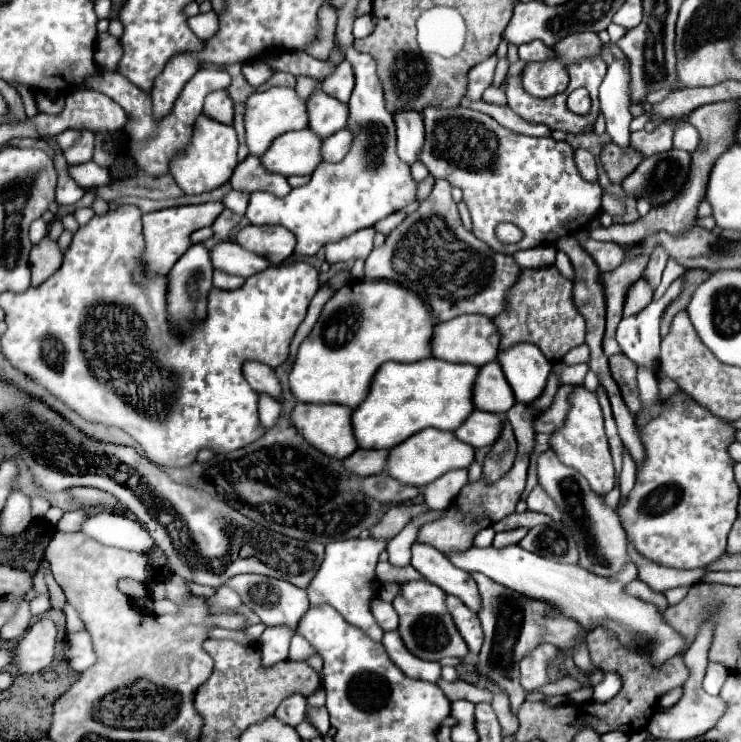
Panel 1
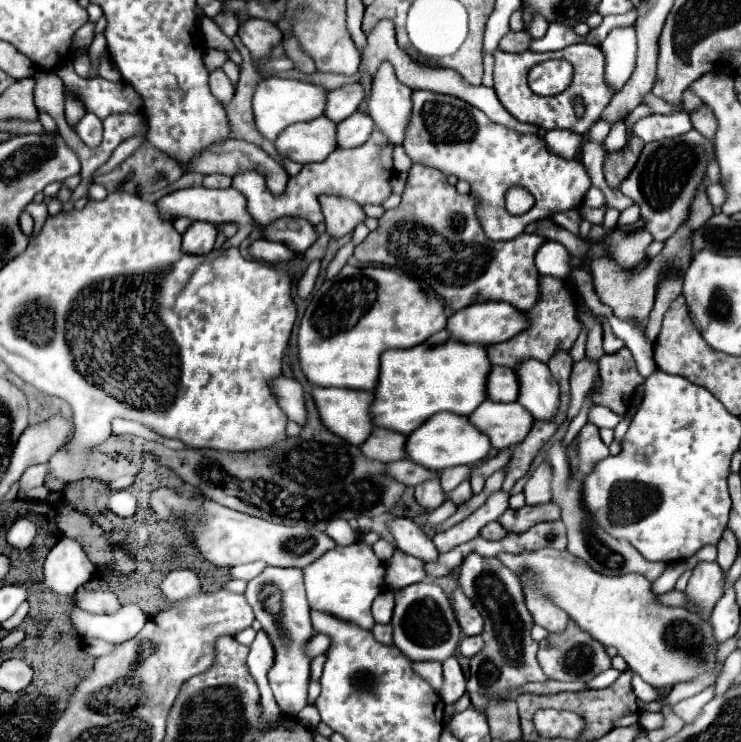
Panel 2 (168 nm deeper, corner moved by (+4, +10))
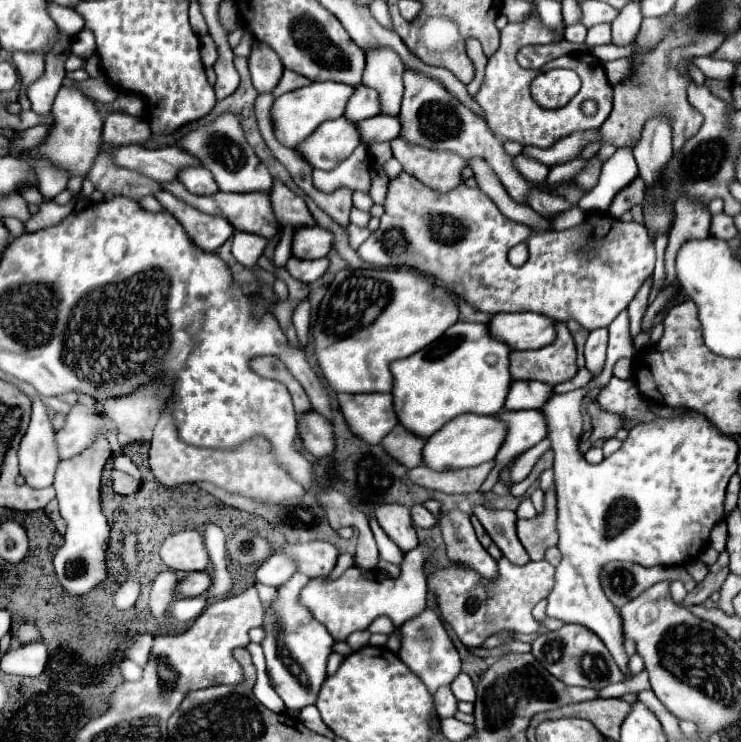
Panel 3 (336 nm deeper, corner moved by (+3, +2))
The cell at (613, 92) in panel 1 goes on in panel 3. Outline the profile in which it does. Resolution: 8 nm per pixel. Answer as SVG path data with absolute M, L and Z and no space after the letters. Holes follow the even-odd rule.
M629 4L625 6L617 20L611 24L611 30L613 30L613 44L615 46L629 46L635 42L635 36L639 32L639 26L641 26L641 12L639 12L639 4Z

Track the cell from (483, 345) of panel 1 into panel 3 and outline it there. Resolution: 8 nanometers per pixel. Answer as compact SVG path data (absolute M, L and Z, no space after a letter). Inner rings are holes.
M501 312L491 318L489 334L511 350L537 350L553 342L555 322L535 312Z

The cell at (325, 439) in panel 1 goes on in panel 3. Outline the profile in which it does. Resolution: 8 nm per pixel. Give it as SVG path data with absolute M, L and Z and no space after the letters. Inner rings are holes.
M337 394L349 430L367 444L379 444L395 424L391 394Z

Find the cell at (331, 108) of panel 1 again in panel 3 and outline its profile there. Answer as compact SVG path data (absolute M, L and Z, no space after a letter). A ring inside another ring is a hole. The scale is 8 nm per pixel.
M363 84L355 86L355 92L349 98L343 116L349 122L359 122L359 120L365 120L365 118L371 118L371 116L377 116L377 114L379 114L379 96L377 96L377 92L369 86L363 86Z

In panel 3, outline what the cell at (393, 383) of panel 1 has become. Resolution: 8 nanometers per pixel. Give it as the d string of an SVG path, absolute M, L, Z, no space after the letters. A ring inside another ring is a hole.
M457 322L437 342L409 358L391 362L393 408L403 428L429 438L445 422L461 414L493 416L503 410L509 392L509 348L493 340L485 324Z

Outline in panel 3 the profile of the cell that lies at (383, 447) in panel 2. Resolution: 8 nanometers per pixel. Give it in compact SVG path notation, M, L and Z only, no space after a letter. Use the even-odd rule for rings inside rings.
M399 424L381 440L381 446L385 448L385 452L393 460L403 464L405 468L415 468L417 464L423 464L423 460L421 460L423 444L425 444L425 440L413 436Z

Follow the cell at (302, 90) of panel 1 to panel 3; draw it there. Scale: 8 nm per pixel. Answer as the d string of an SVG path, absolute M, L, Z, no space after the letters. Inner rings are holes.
M255 40L249 56L249 72L253 86L263 94L263 92L271 92L277 86L283 74L283 64L267 44Z

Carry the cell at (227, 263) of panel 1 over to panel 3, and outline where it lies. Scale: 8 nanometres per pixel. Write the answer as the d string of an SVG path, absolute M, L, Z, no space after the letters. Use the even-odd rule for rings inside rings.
M293 256L285 264L287 272L293 278L297 278L297 280L301 280L305 284L317 282L321 278L321 274L327 270L327 266L329 266L329 260L327 258L319 258L319 260L299 260L299 258L293 258Z

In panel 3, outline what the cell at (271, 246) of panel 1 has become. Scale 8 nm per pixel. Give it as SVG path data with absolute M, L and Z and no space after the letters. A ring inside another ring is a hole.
M303 226L293 232L291 254L301 260L315 260L327 256L333 242L333 234L319 226Z

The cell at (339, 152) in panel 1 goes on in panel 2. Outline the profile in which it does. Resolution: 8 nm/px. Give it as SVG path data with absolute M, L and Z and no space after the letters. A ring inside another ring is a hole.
M354 112L346 120L338 124L338 146L340 148L354 148L368 140L368 136L374 132L376 124L374 120L364 112Z

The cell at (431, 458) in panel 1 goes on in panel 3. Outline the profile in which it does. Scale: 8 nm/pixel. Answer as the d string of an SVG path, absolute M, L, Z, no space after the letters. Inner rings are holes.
M457 416L433 436L427 438L423 446L423 464L435 472L473 468L495 458L505 438L505 424L497 416Z

